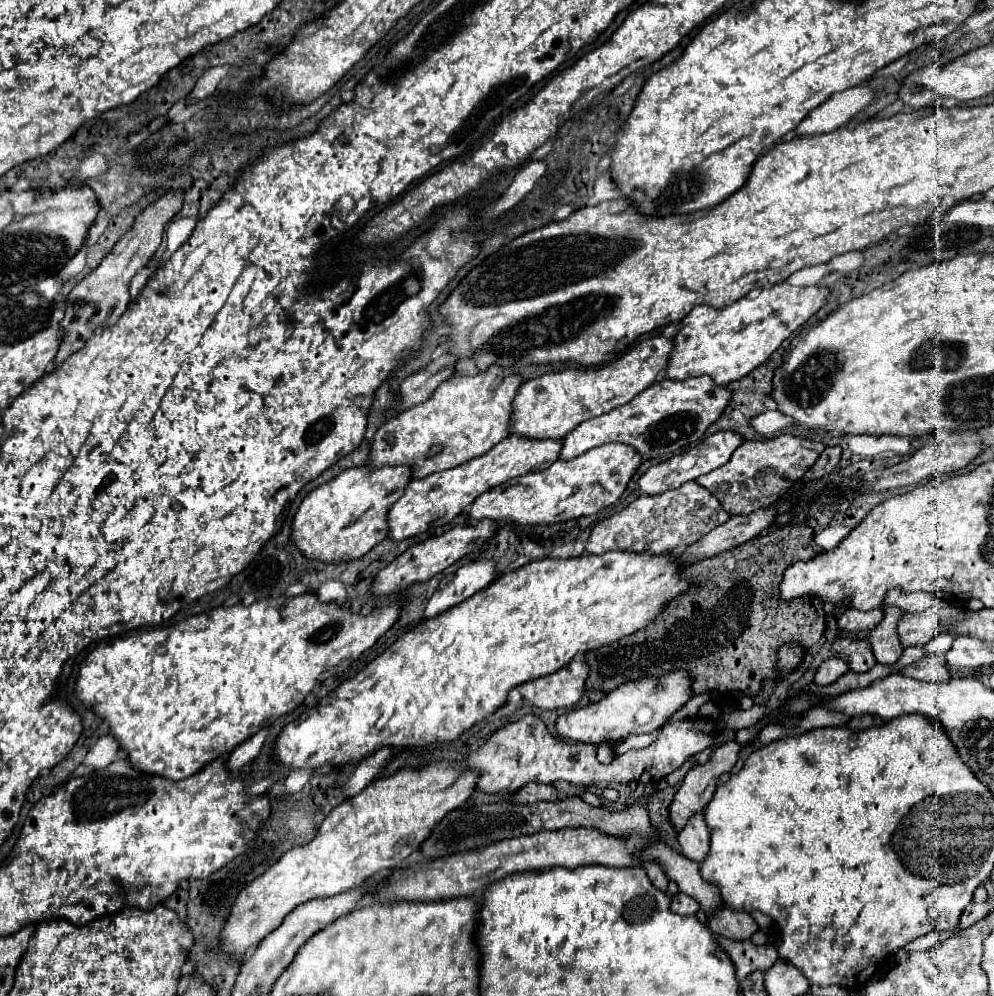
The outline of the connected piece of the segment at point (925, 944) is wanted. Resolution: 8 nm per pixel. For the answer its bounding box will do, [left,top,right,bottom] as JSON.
[905,931,953,951]

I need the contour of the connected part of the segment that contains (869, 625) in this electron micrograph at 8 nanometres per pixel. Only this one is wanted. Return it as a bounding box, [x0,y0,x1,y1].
[837,609,883,633]

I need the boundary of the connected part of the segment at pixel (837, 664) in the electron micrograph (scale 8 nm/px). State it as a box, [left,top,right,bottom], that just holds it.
[815,655,849,685]

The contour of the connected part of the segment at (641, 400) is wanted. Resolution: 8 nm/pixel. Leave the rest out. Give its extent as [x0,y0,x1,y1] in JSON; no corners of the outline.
[559,375,729,459]

